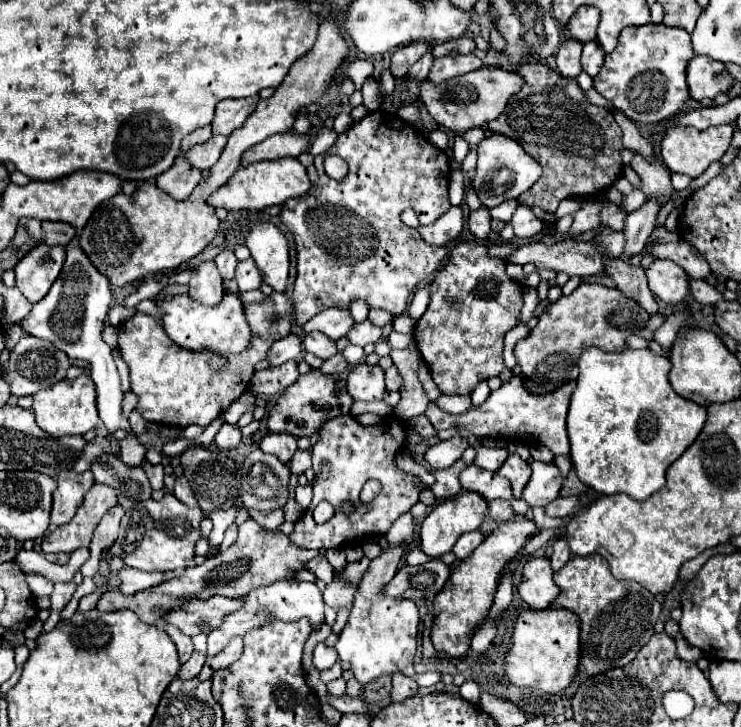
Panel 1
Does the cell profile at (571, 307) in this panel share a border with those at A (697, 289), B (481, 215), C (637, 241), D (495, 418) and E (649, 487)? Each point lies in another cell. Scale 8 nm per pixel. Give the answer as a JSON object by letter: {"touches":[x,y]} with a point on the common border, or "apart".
{"A":"apart","B":"apart","C":"apart","D":{"touches":[542,393]},"E":{"touches":[599,348]}}

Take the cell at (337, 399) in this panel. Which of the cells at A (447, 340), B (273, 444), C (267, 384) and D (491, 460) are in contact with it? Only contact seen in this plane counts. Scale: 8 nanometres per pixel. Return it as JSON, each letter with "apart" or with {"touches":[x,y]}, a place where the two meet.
{"A":"apart","B":{"touches":[284,432]},"C":{"touches":[288,386]},"D":"apart"}

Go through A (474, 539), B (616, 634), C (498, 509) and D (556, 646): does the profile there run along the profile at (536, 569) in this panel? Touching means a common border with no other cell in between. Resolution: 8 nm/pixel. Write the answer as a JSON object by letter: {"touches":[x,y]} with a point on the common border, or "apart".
{"A":"apart","B":{"touches":[556,587]},"C":"apart","D":{"touches":[538,608]}}

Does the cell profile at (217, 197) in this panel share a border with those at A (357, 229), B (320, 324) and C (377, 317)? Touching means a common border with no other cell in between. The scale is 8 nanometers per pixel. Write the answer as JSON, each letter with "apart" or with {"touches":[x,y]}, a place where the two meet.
{"A":{"touches":[297,196]},"B":"apart","C":"apart"}

